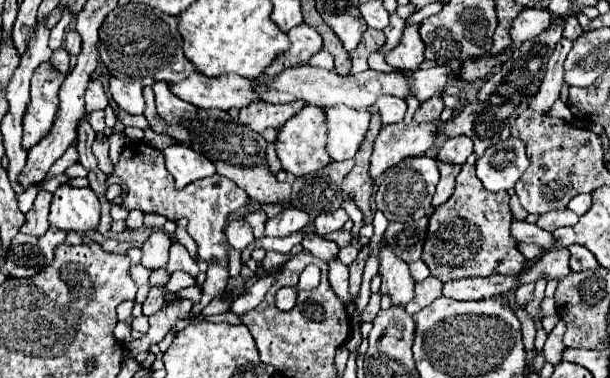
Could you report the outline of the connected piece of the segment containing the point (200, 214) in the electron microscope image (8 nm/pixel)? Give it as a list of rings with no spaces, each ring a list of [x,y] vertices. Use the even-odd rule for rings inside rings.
[[[130,142],[124,146],[118,162],[114,164],[112,170],[114,176],[118,176],[126,184],[126,198],[124,198],[124,208],[128,210],[142,210],[142,212],[152,212],[152,214],[162,214],[168,220],[174,218],[188,218],[188,234],[192,240],[198,244],[198,256],[208,262],[208,264],[218,264],[218,266],[228,266],[228,252],[232,250],[224,228],[228,224],[228,216],[236,212],[238,208],[248,204],[248,196],[244,194],[242,188],[238,188],[230,178],[224,178],[220,174],[214,174],[206,180],[192,182],[190,186],[178,190],[174,186],[174,180],[170,178],[170,172],[166,170],[162,152],[152,148],[148,142]]]

